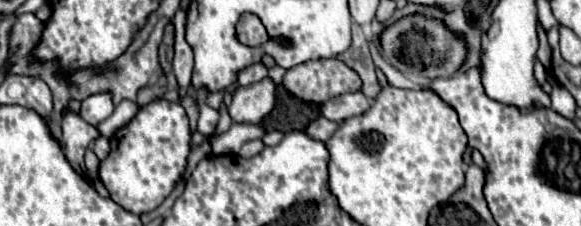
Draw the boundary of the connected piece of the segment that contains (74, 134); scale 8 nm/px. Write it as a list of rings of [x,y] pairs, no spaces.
[[[67,112],[63,122],[63,140],[61,140],[61,148],[63,148],[63,154],[65,158],[69,160],[69,164],[73,166],[73,170],[77,174],[83,174],[83,176],[89,176],[87,174],[87,168],[83,164],[83,154],[89,146],[91,140],[99,138],[99,130],[91,124],[87,124],[81,116],[73,114],[73,112]]]

